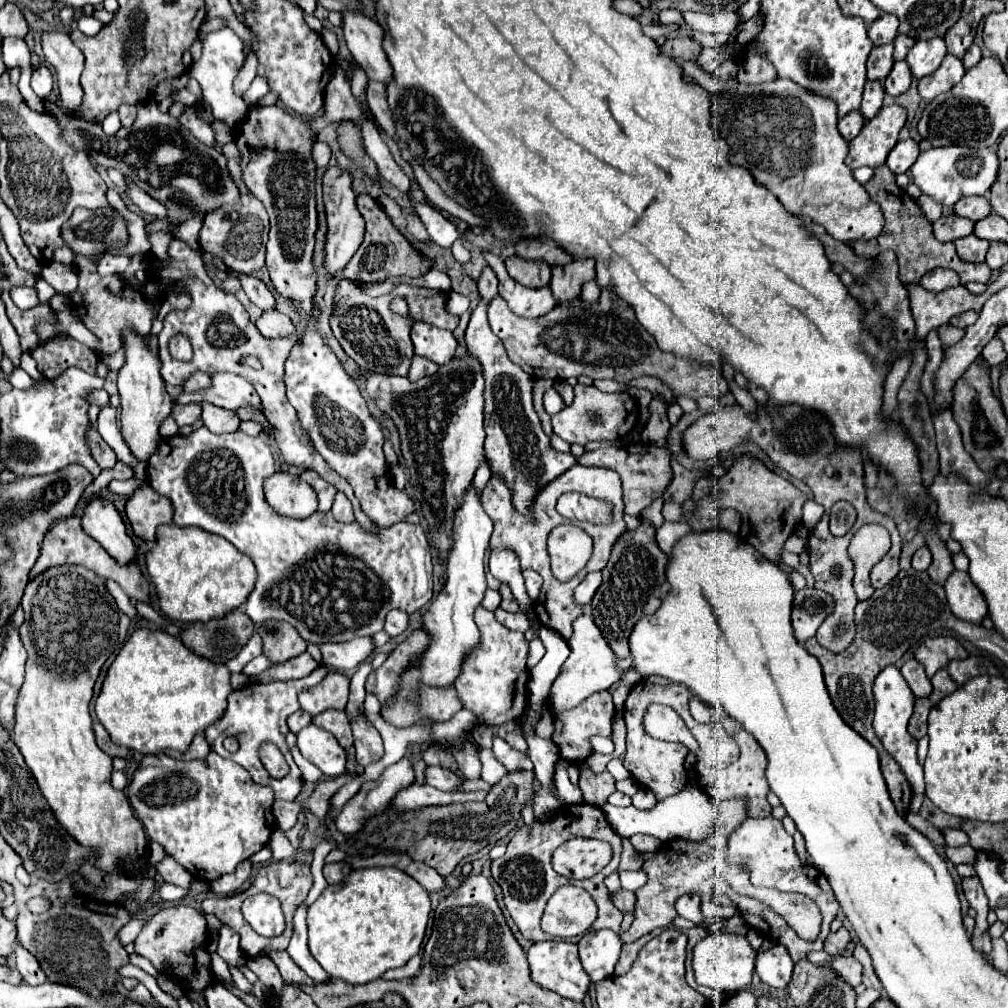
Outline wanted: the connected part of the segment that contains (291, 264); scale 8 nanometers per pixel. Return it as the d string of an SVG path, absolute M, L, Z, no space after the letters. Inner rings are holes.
M276 105L250 107L246 121L240 127L234 127L232 133L234 141L240 143L244 181L256 199L264 203L270 215L270 239L266 247L266 267L270 271L270 279L276 279L274 285L278 293L282 293L286 299L292 299L302 315L310 315L312 295L316 291L316 275L312 271L316 233L316 165L310 157L314 139L308 123ZM242 137L246 137L244 151Z

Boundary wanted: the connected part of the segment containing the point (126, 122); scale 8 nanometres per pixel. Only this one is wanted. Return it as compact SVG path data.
M122 105L122 107L118 107L118 115L122 121L122 127L132 127L132 123L136 119L136 107L134 105Z

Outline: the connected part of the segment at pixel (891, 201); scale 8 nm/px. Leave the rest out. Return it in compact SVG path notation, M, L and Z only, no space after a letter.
M882 165L878 169L874 169L874 177L864 185L868 195L872 197L872 201L876 201L884 213L886 225L884 231L880 233L880 237L870 239L870 241L858 241L858 243L848 243L850 247L854 247L854 251L862 257L876 257L876 253L892 249L896 253L898 265L900 265L900 281L906 283L918 283L920 277L926 271L932 271L936 267L948 267L954 269L960 277L960 285L966 285L970 281L980 281L980 283L990 283L990 275L992 269L986 267L986 263L966 263L958 257L954 243L940 243L934 233L932 233L932 223L924 217L922 209L916 205L916 201L902 191L896 181L894 181L894 173Z

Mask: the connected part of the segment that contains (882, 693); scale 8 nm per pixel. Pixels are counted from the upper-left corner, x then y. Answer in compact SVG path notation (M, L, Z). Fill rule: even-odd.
M894 665L880 671L874 681L874 731L876 731L878 739L882 741L884 749L902 767L902 773L906 775L914 795L924 795L922 765L918 765L918 761L916 761L916 739L906 731L908 719L912 715L912 705L914 705L914 695L910 691L908 683L902 679L902 673Z

